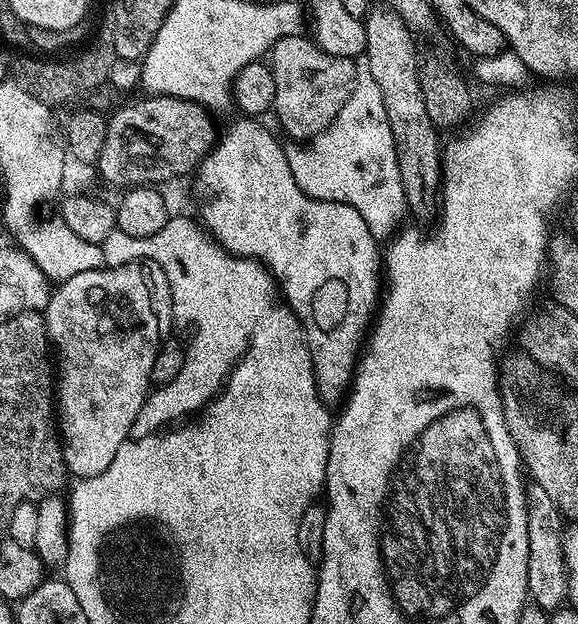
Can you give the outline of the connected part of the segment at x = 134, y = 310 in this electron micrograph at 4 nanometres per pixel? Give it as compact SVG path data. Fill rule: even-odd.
M129 259L124 263L114 265L117 265L114 269L106 267L95 271L83 271L83 275L71 275L71 279L60 282L50 292L49 302L43 310L45 330L49 333L49 343L55 354L55 413L59 418L59 436L65 450L65 467L72 476L74 473L74 478L77 479L94 477L107 471L107 467L111 467L111 459L115 459L115 451L123 447L123 443L129 438L145 398L151 392L151 363L155 363L157 347L168 334L165 332L173 329L173 300L169 294L169 284L161 268L152 261L144 259Z

